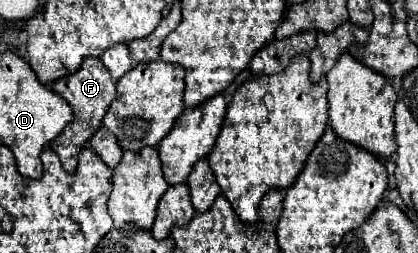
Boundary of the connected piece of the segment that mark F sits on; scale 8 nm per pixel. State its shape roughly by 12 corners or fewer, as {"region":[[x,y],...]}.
{"region":[[84,58],[52,90],[74,120],[52,140],[64,170],[102,126],[116,86],[100,58]]}

